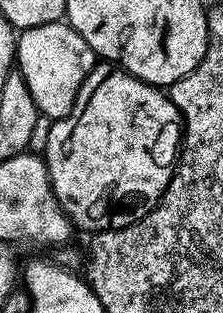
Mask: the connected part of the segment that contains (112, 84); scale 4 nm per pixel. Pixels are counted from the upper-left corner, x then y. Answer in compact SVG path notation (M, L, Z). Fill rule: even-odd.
M98 64L89 73L87 80L83 80L83 84L75 96L75 104L71 108L71 112L67 116L56 119L50 126L53 127L50 128L49 135L45 138L45 150L43 149L45 167L49 173L49 183L53 189L55 200L61 206L61 211L66 214L70 223L78 231L96 232L98 230L127 228L131 224L143 220L143 216L147 216L157 207L157 201L163 196L170 180L173 179L173 172L179 161L179 151L183 137L181 113L177 111L177 106L170 100L164 89L153 86L150 82L139 80L134 74L128 74L126 70L121 69L116 64Z

